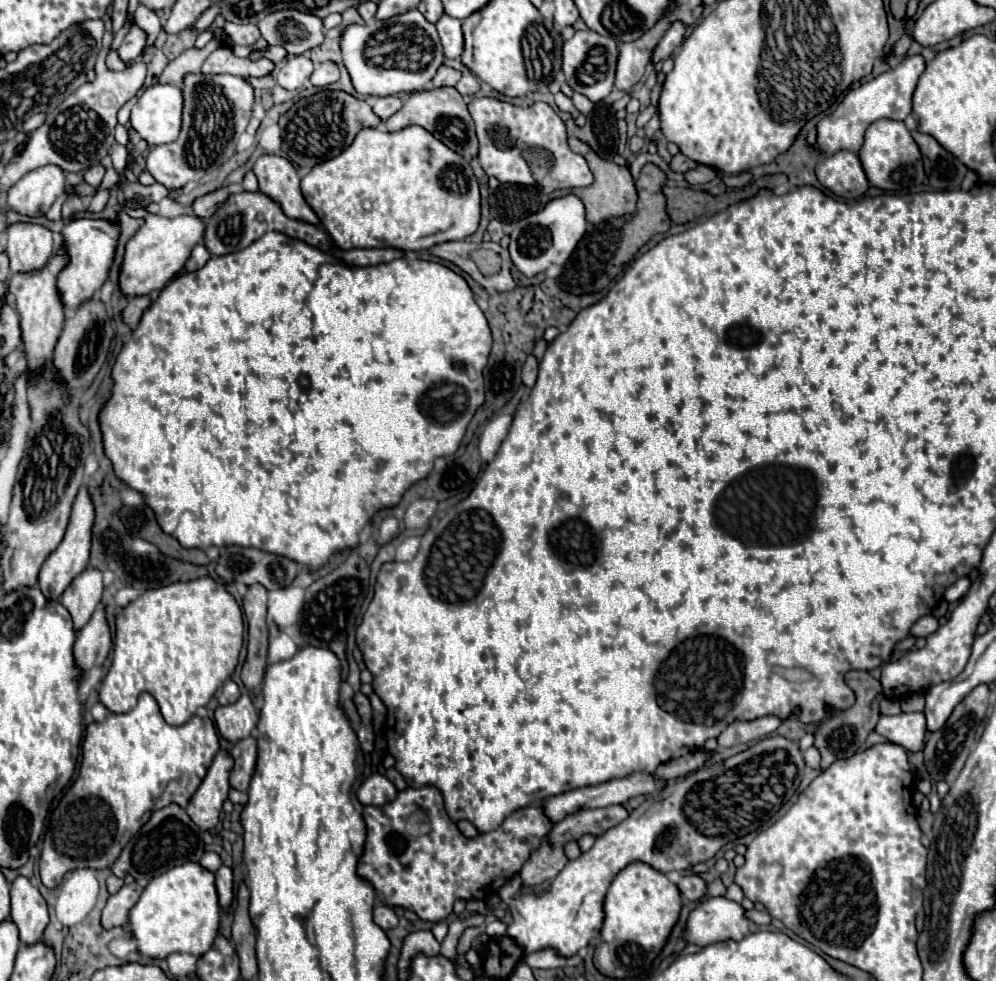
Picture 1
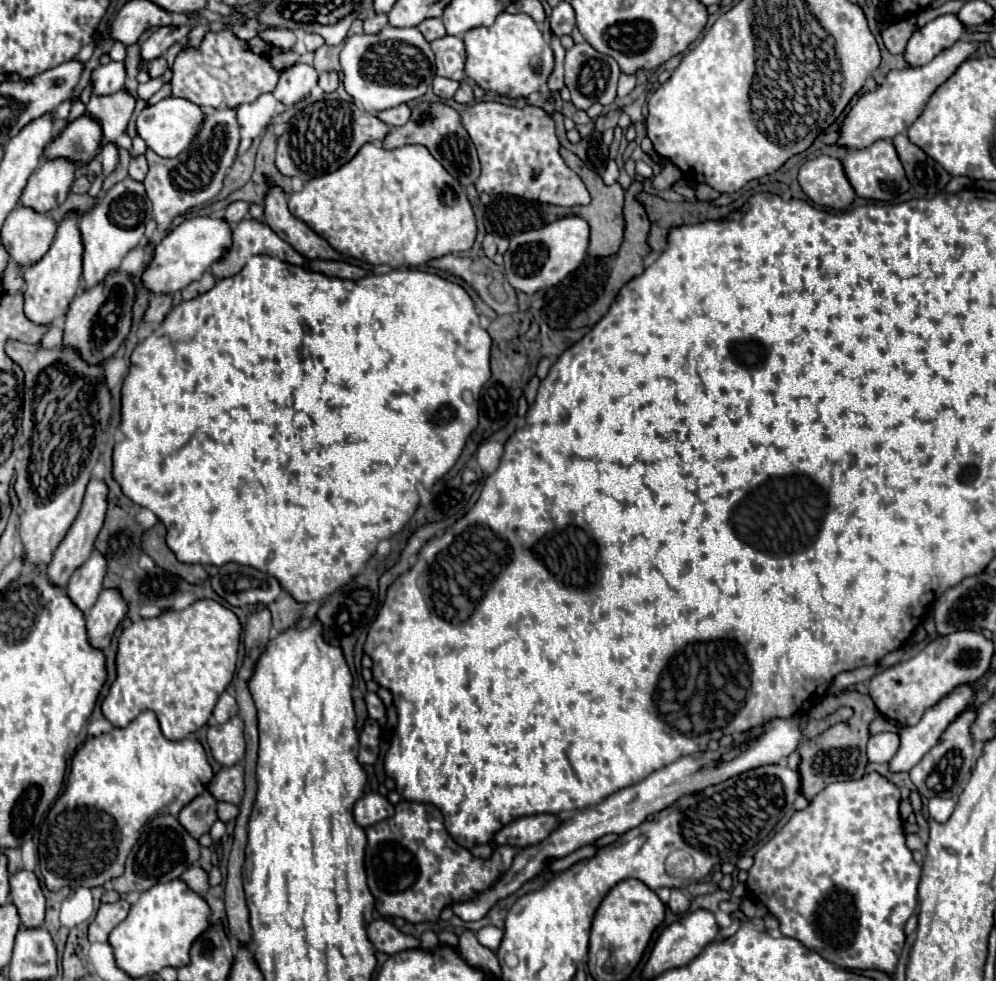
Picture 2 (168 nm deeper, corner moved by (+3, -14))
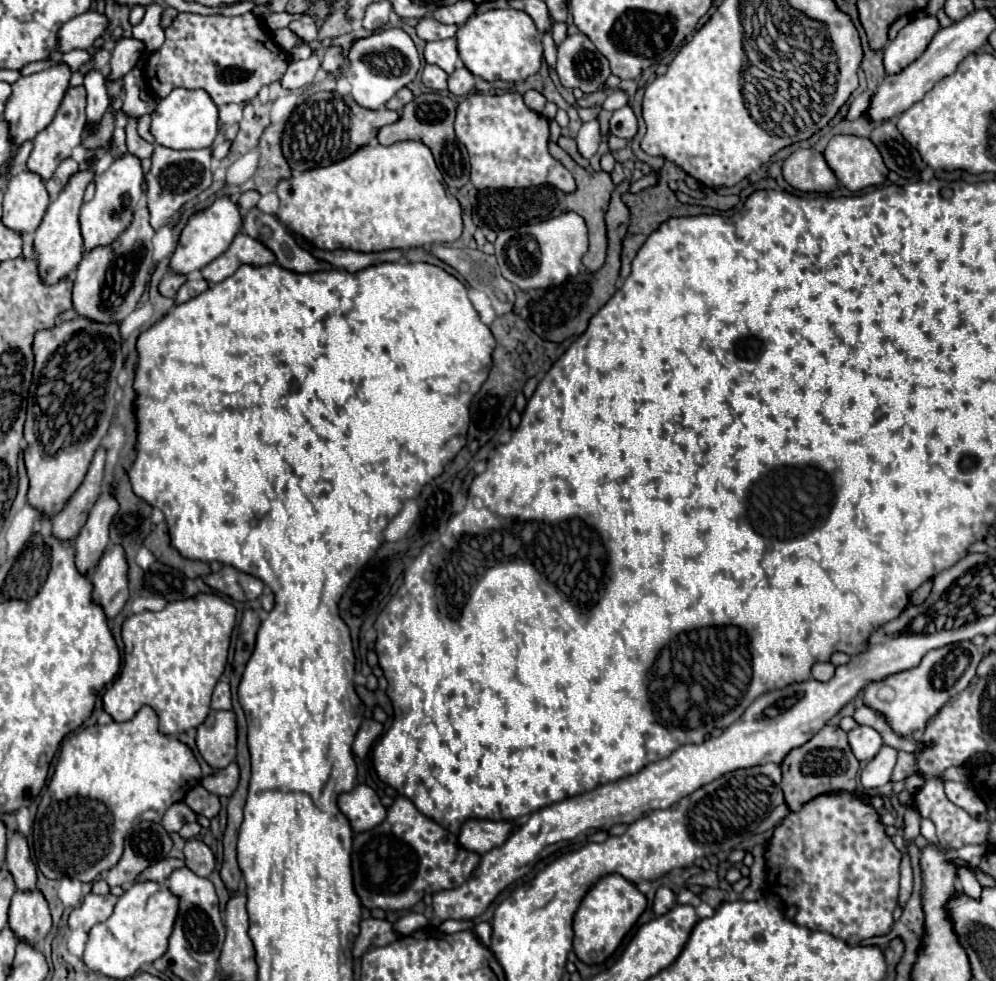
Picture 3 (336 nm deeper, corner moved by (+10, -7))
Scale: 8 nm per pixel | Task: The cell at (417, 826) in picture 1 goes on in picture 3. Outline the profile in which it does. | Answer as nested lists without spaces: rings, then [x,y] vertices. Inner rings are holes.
[[[398,796],[382,824],[354,836],[352,876],[354,890],[366,908],[404,910],[412,908],[424,894],[458,888],[472,876],[480,856],[458,848],[456,836],[434,820],[428,820],[410,800]]]

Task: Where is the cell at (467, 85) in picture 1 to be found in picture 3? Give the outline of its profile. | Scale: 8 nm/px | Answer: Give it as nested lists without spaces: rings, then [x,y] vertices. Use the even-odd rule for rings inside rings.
[[[458,60],[456,62],[456,70],[448,76],[448,90],[454,96],[466,96],[468,92],[472,92],[472,88],[474,88],[472,72]]]

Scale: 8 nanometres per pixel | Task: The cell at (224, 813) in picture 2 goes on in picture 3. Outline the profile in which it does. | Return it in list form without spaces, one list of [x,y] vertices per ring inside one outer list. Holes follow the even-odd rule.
[[[200,784],[194,786],[186,798],[184,798],[184,804],[188,804],[196,814],[202,814],[206,818],[214,818],[218,812],[220,812],[220,800],[216,794],[208,792],[206,788],[202,788]]]

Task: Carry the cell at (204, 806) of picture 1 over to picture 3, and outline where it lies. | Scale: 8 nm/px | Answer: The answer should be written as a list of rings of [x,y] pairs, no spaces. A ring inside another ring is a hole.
[[[176,802],[166,810],[160,824],[164,826],[166,832],[178,832],[184,826],[184,822],[194,822],[194,820],[196,820],[196,814],[184,802]]]

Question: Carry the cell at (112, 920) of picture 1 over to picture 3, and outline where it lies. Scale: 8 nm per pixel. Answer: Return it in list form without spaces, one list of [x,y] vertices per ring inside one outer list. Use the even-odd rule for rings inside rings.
[[[92,892],[86,894],[82,904],[70,912],[70,918],[68,918],[70,930],[80,928],[80,930],[88,932],[94,924],[104,922],[112,914],[116,900],[118,898],[112,896],[112,894],[108,894],[108,896],[98,896],[98,894],[92,894]]]

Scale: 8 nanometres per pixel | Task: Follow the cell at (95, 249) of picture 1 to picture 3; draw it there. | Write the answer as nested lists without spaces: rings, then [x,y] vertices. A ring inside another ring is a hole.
[[[126,152],[118,156],[110,168],[96,178],[96,194],[90,202],[86,202],[80,210],[80,226],[82,226],[82,238],[86,248],[96,248],[96,244],[108,244],[108,240],[116,240],[124,228],[132,222],[132,212],[138,206],[138,200],[142,196],[142,166],[140,158]]]

